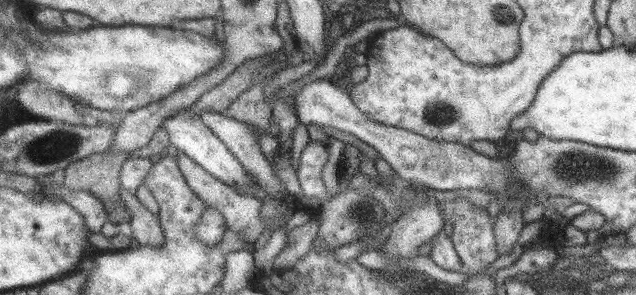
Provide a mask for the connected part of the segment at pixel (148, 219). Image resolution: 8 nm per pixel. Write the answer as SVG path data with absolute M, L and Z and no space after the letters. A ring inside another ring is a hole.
M120 187L118 196L126 213L130 215L130 220L124 226L130 237L142 246L162 246L164 236L157 218L140 204L135 194L130 194Z

